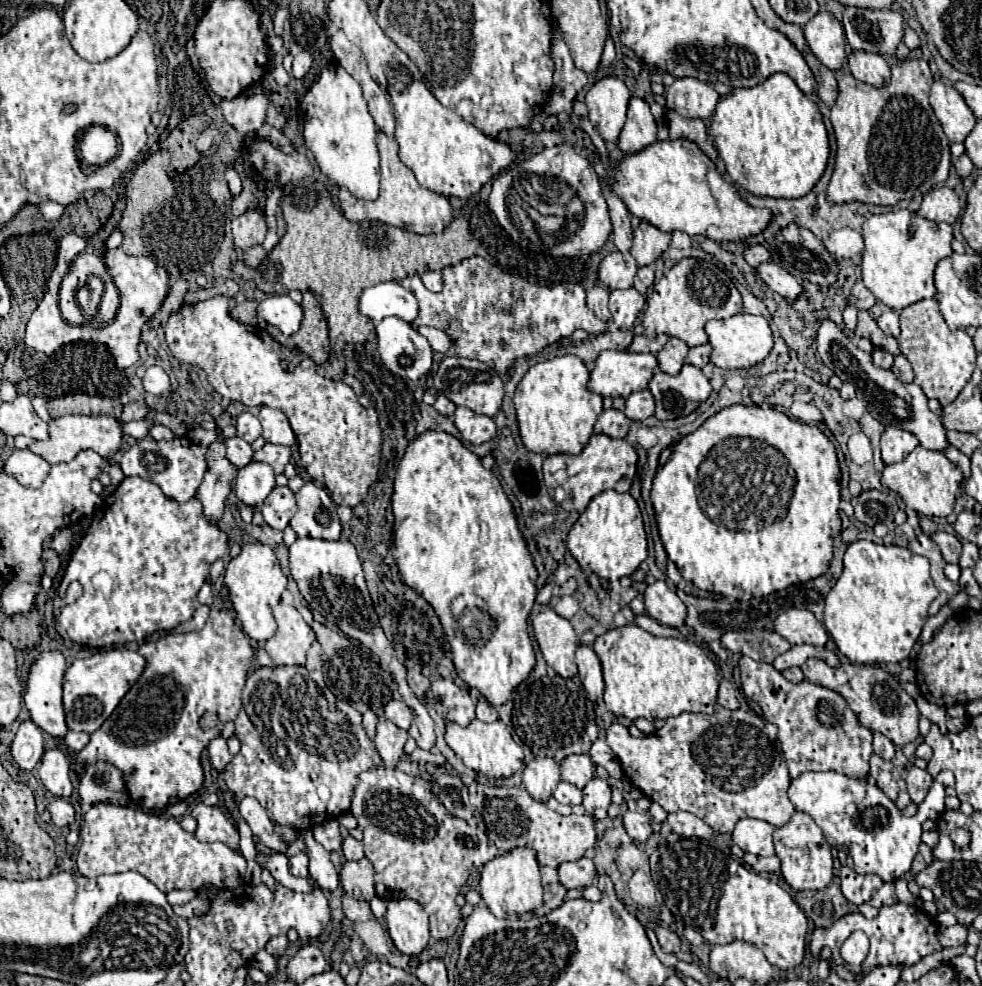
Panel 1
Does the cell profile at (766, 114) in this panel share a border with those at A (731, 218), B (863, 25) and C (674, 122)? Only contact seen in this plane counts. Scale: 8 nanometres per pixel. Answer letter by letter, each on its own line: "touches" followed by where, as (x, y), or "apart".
A: touches (732, 181)
B: apart
C: touches (714, 144)

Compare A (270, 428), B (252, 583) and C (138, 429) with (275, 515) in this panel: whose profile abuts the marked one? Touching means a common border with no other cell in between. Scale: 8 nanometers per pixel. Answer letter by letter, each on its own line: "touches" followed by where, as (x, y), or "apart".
A: apart
B: apart
C: apart

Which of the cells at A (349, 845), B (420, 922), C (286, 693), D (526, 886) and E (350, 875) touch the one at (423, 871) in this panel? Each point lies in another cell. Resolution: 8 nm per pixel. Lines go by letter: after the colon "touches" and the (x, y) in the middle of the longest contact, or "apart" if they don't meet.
A: touches (363, 848)
B: touches (421, 907)
C: touches (357, 782)
D: touches (488, 861)
E: touches (373, 874)

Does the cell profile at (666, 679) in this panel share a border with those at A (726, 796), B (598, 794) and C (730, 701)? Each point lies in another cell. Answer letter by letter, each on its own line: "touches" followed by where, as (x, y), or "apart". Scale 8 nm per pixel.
A: touches (693, 712)
B: apart
C: touches (717, 689)

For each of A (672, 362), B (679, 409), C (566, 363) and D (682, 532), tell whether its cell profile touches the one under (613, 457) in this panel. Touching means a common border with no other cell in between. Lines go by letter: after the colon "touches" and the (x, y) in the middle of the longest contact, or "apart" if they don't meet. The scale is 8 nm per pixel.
A: apart
B: apart
C: touches (571, 453)
D: apart

